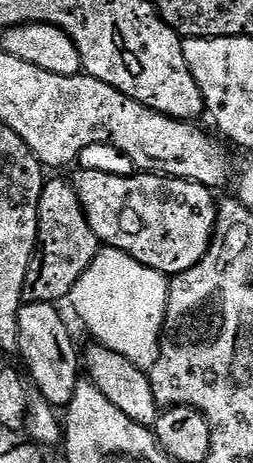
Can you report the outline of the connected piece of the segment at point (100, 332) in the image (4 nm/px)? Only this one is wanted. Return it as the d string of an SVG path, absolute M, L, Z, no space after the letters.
M102 246L95 261L75 281L68 302L81 318L81 323L101 346L127 357L137 367L155 365L161 348L161 332L165 329L165 314L169 305L170 280L155 269L135 261L114 247Z

